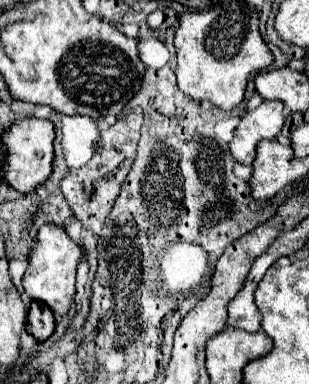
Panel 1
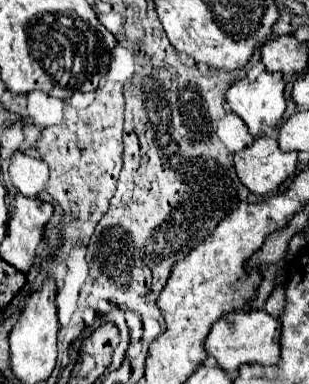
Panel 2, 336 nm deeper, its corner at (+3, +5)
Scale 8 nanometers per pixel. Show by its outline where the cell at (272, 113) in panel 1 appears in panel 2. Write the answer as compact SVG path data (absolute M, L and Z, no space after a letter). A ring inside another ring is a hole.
M263 71L257 79L249 81L247 77L245 79L239 79L235 81L229 91L227 91L227 103L231 105L231 109L245 121L247 129L251 135L259 135L261 129L265 127L277 127L283 113L285 113L285 97L283 97L283 91L285 91L285 83L283 83L283 73L269 73L269 71Z

